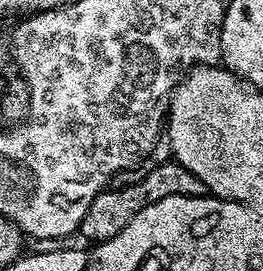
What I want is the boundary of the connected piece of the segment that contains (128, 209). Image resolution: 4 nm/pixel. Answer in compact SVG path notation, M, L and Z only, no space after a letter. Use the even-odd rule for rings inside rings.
M170 159L167 163L155 167L144 179L139 179L139 183L131 183L122 189L108 187L102 189L99 195L95 195L91 207L87 207L87 215L83 215L79 233L89 240L86 242L100 243L119 235L119 231L123 231L123 227L127 227L127 223L131 223L131 219L135 219L135 215L143 211L143 207L151 207L151 203L159 203L159 199L204 197L206 193L203 179L191 175L187 167L178 165L176 160Z

